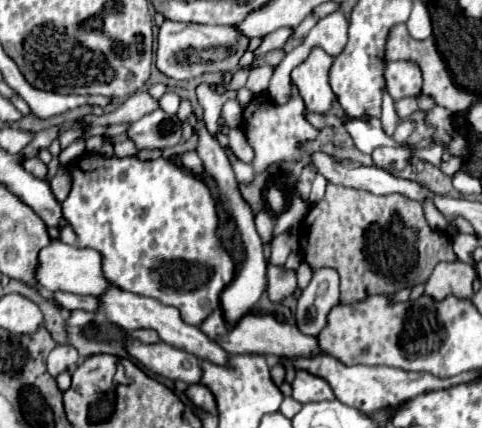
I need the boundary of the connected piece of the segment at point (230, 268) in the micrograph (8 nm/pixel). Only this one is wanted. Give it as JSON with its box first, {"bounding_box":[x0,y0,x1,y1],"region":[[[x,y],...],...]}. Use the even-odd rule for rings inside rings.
{"bounding_box":[62,152,236,324],"region":[[[84,152],[82,158],[66,164],[66,170],[72,178],[72,188],[62,202],[64,220],[78,236],[78,246],[100,252],[104,278],[112,286],[150,296],[166,306],[178,308],[186,324],[202,324],[202,320],[220,306],[220,294],[236,273],[230,254],[222,248],[222,242],[216,236],[216,202],[206,182],[190,172],[186,174],[184,168],[166,158],[142,162],[136,156],[108,158],[98,152]]]}

